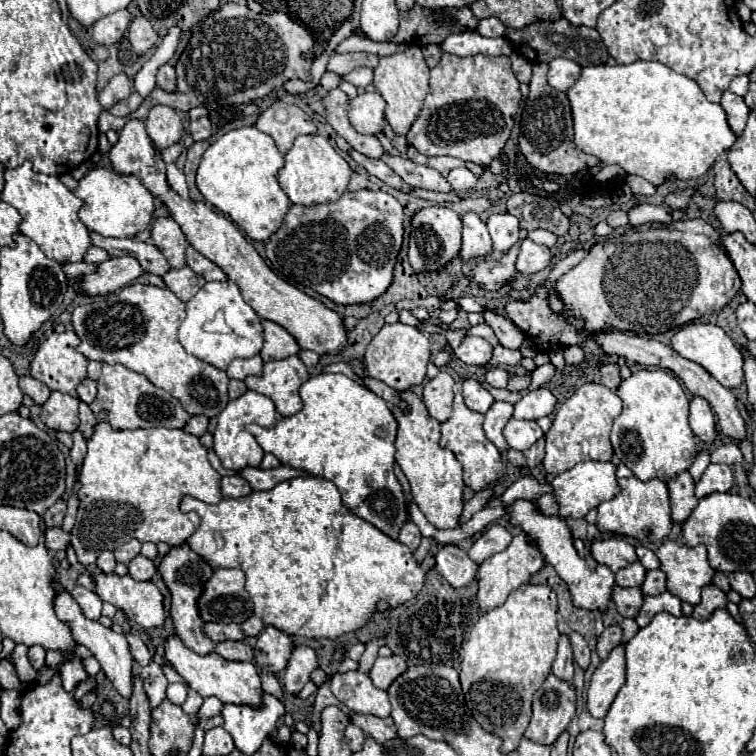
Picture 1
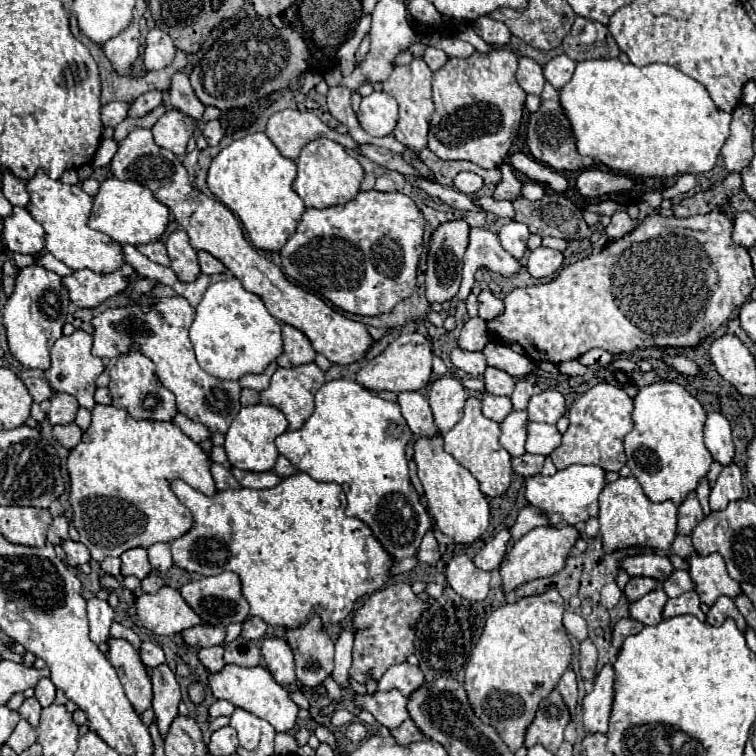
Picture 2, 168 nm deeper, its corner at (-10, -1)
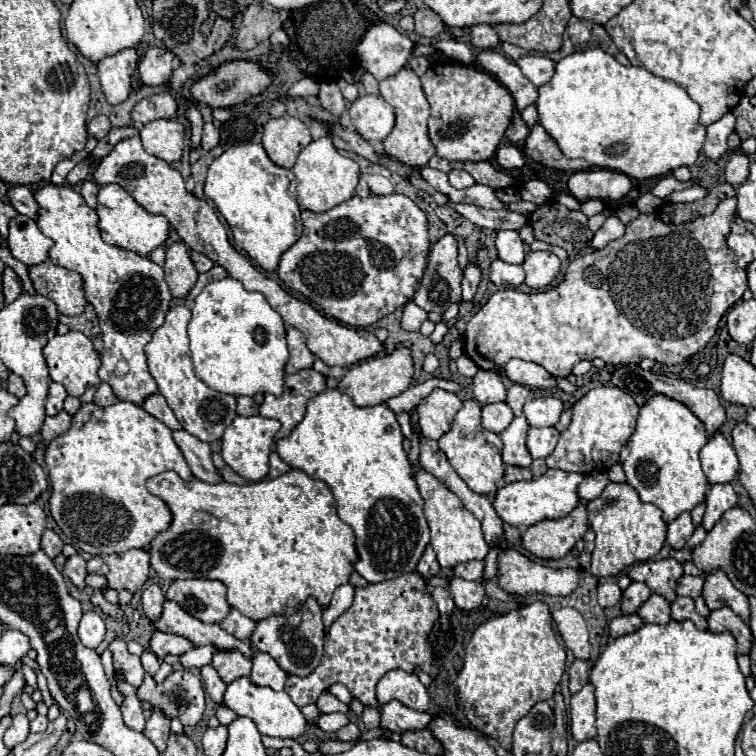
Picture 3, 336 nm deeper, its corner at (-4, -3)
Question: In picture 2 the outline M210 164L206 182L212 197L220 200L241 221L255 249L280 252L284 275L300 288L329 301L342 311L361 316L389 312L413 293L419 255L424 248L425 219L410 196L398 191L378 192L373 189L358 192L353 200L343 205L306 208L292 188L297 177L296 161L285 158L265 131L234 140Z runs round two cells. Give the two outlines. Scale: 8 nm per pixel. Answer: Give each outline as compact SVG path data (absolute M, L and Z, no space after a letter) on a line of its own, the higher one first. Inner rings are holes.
M261 131L234 140L210 164L206 182L212 197L220 200L241 221L255 249L280 251L306 209L292 188L297 177L296 161L285 158L265 131Z
M360 191L353 200L329 208L306 208L295 232L281 248L282 271L300 288L334 304L336 308L377 316L391 311L409 297L416 285L419 255L424 248L425 219L415 201L402 192Z

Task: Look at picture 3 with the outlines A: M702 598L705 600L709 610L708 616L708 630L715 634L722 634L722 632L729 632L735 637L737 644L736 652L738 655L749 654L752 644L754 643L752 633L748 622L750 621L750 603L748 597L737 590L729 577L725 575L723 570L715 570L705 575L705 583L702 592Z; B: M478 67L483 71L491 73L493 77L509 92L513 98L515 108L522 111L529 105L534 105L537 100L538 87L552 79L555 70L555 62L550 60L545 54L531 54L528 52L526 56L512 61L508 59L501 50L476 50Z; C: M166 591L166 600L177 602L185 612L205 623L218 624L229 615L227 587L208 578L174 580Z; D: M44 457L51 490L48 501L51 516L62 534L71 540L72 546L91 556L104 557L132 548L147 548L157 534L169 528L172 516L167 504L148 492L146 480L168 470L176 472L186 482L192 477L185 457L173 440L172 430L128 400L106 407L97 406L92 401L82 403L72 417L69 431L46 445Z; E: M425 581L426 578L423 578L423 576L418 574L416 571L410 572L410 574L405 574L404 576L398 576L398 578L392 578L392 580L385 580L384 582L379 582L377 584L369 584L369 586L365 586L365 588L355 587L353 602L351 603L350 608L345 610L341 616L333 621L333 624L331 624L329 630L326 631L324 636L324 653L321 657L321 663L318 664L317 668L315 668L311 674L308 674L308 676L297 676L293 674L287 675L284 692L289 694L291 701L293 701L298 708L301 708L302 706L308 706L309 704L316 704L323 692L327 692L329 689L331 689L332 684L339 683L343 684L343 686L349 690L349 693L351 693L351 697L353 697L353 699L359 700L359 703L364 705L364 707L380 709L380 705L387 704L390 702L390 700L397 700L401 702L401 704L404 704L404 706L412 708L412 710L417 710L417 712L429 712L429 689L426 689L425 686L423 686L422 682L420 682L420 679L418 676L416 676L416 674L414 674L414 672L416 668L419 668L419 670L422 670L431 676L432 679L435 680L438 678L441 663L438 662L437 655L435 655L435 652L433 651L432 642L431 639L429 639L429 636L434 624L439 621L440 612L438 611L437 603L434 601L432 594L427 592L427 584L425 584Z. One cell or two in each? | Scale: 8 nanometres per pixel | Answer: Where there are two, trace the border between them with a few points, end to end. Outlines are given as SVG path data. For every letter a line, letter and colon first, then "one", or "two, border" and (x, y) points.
A: two, border (711, 611), (722, 606), (730, 607), (747, 624)
B: two, border (514, 61), (520, 71), (537, 87)
C: one
D: one
E: two, border (413, 673), (398, 668), (391, 669), (375, 686), (376, 700), (379, 705)

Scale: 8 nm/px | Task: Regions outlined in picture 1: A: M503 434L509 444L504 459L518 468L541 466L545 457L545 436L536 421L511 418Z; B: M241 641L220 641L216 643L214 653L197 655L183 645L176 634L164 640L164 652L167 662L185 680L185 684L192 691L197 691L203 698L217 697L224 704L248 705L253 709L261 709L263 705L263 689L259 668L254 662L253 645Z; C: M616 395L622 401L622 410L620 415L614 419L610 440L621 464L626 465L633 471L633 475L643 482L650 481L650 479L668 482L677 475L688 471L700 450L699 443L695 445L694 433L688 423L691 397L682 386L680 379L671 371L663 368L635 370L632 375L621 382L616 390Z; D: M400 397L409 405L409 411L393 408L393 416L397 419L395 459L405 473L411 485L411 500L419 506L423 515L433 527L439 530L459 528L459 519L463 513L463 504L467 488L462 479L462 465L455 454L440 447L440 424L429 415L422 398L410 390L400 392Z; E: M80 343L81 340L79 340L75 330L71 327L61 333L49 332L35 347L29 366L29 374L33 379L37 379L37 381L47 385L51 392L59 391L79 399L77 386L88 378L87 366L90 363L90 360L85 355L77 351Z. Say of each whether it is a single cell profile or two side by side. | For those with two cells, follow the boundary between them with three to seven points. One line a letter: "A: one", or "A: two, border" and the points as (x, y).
A: two, border (543, 436), (525, 450), (509, 448)
B: two, border (215, 652), (218, 652), (228, 660), (253, 662)
C: one
D: one
E: one

